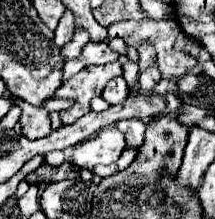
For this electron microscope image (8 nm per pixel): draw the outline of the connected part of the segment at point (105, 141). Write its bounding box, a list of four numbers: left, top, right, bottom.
[72,126,126,168]

